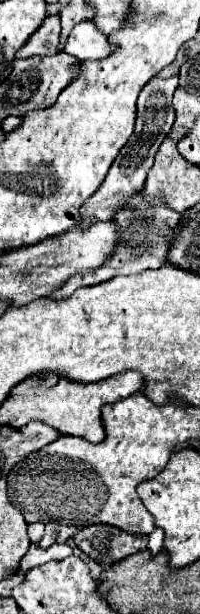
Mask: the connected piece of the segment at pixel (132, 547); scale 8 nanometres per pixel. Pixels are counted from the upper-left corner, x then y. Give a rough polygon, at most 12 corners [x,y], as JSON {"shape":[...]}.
{"shape":[[108,524],[80,528],[74,542],[102,568],[146,550],[148,536]]}

